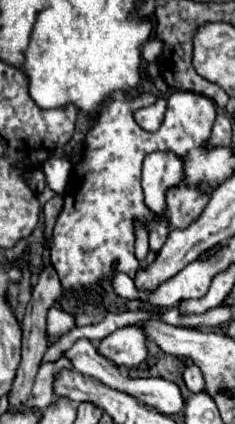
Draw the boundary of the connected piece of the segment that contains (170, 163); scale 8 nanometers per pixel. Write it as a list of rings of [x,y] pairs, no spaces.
[[[172,151],[150,153],[142,165],[142,191],[146,207],[160,217],[166,213],[166,193],[184,181],[184,159]]]

